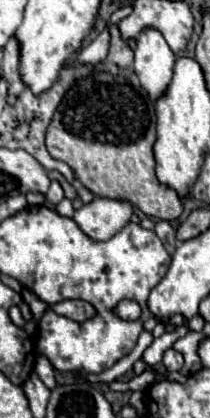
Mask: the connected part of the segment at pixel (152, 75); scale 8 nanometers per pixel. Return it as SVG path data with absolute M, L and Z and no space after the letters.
M146 29L140 33L134 49L134 71L152 101L160 99L160 93L168 89L174 61L174 53L156 29Z

